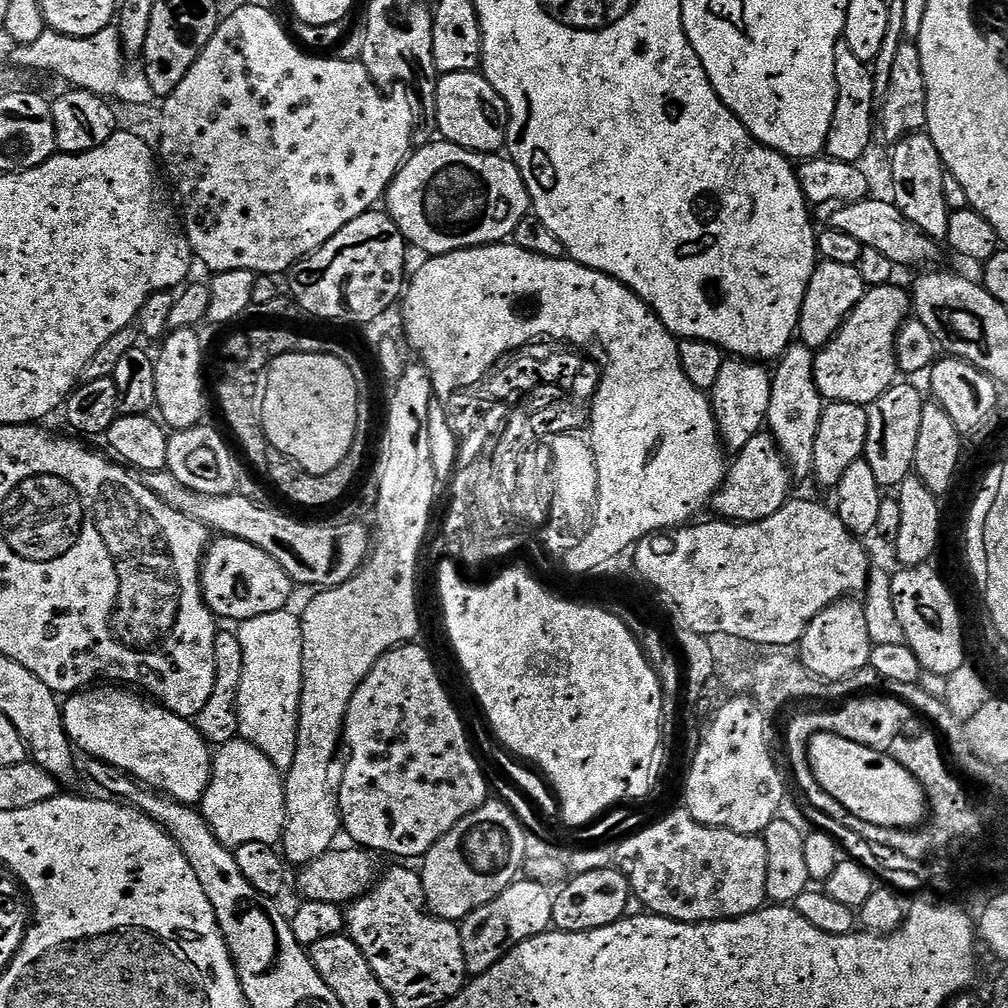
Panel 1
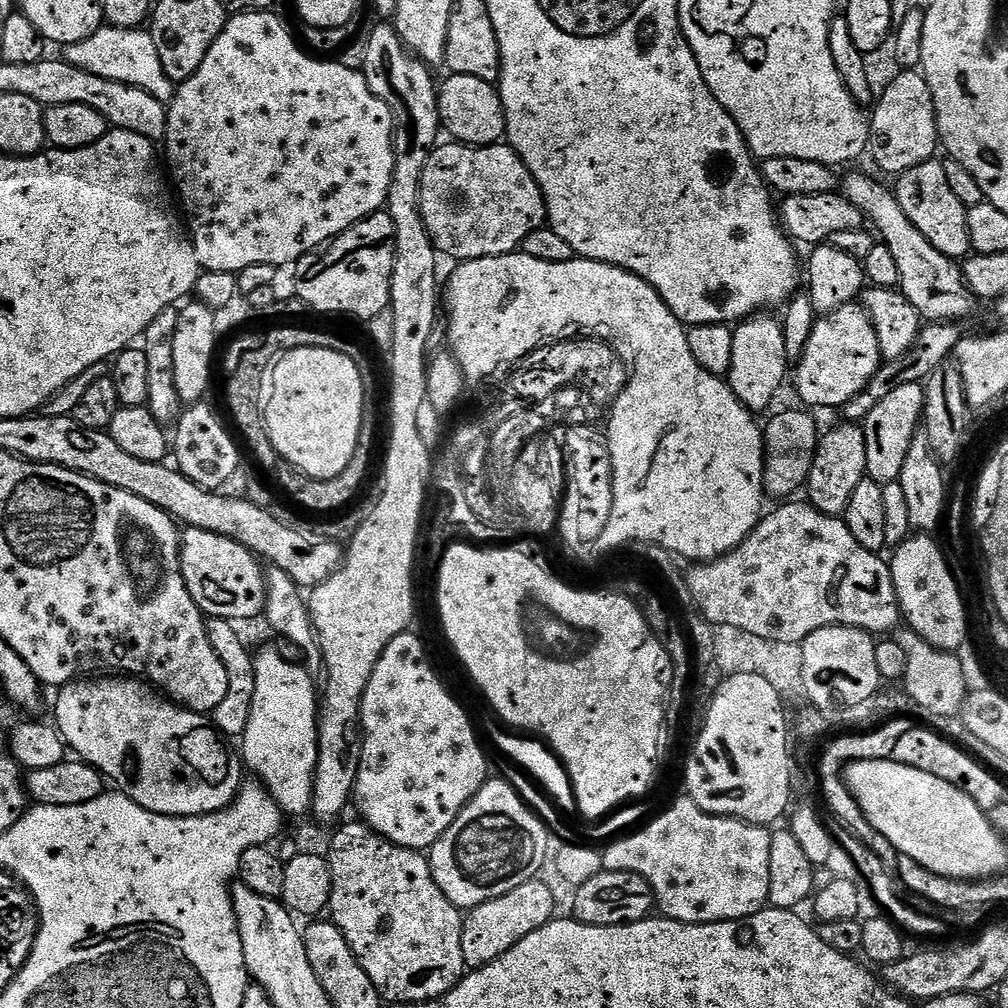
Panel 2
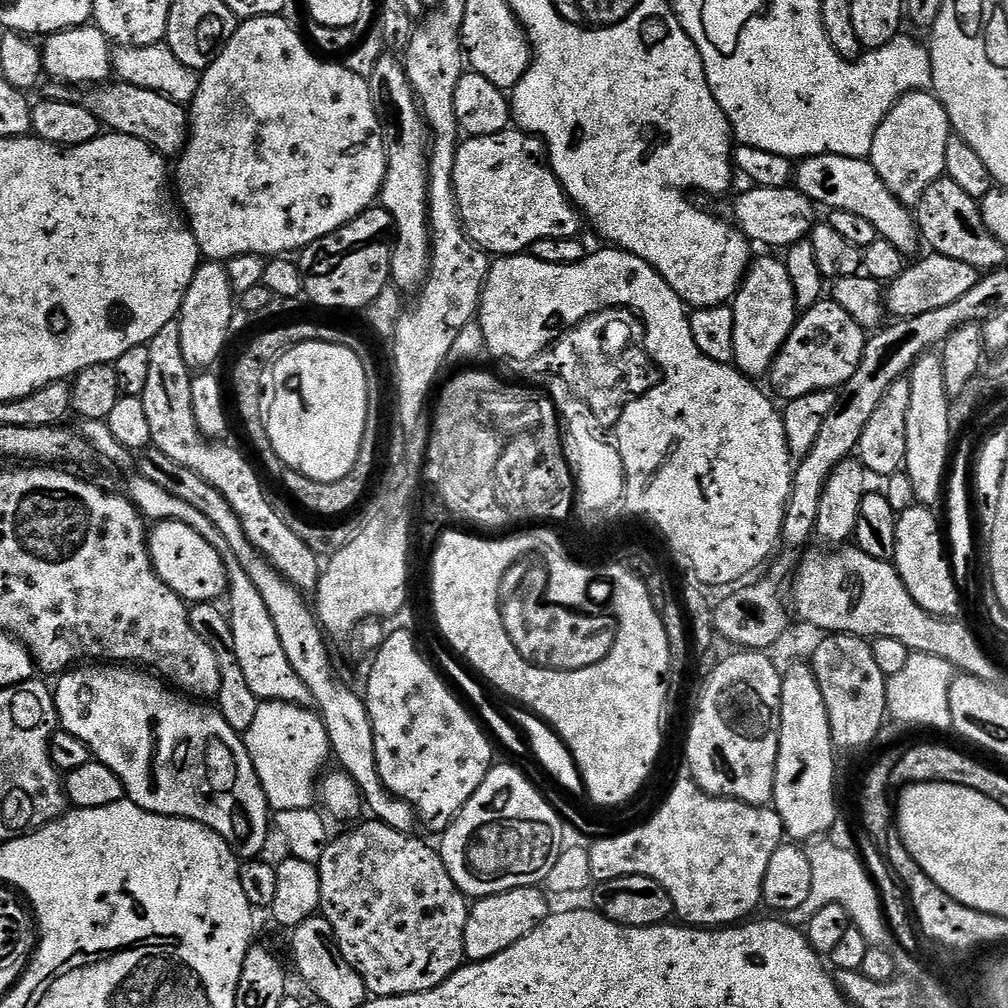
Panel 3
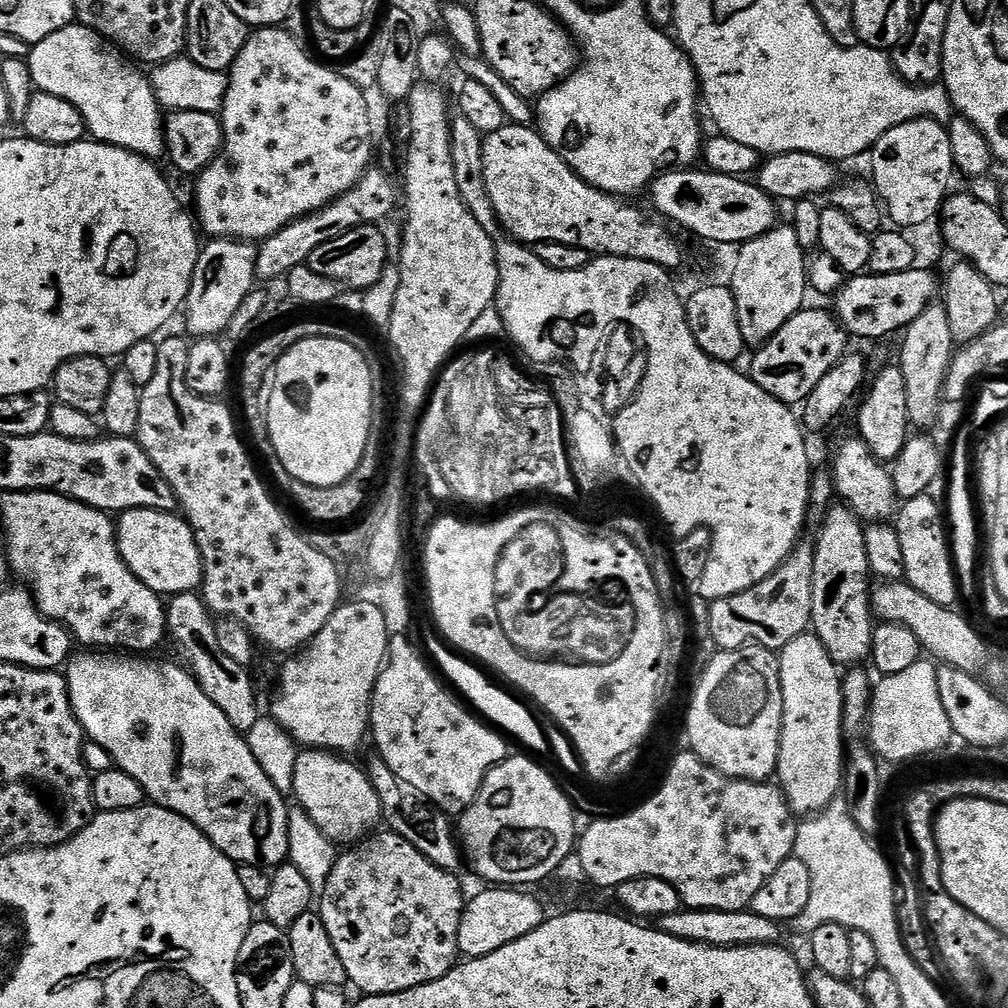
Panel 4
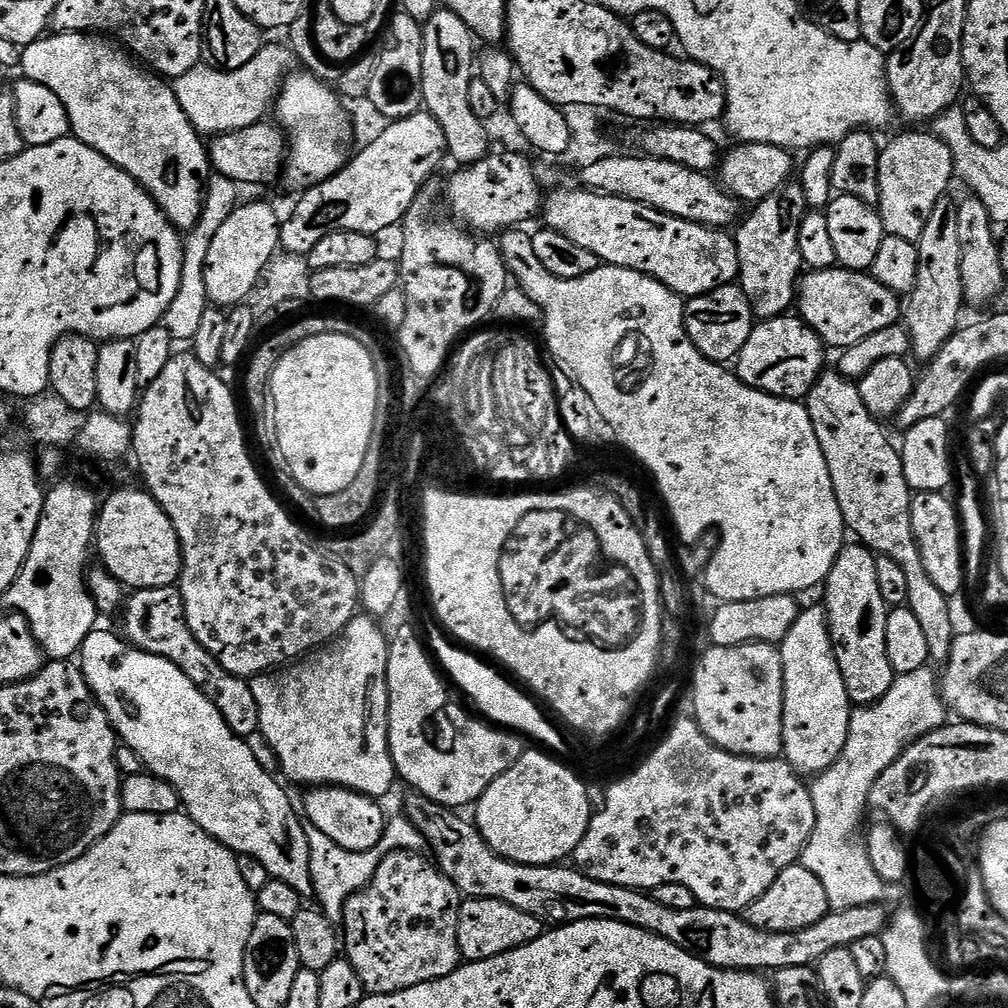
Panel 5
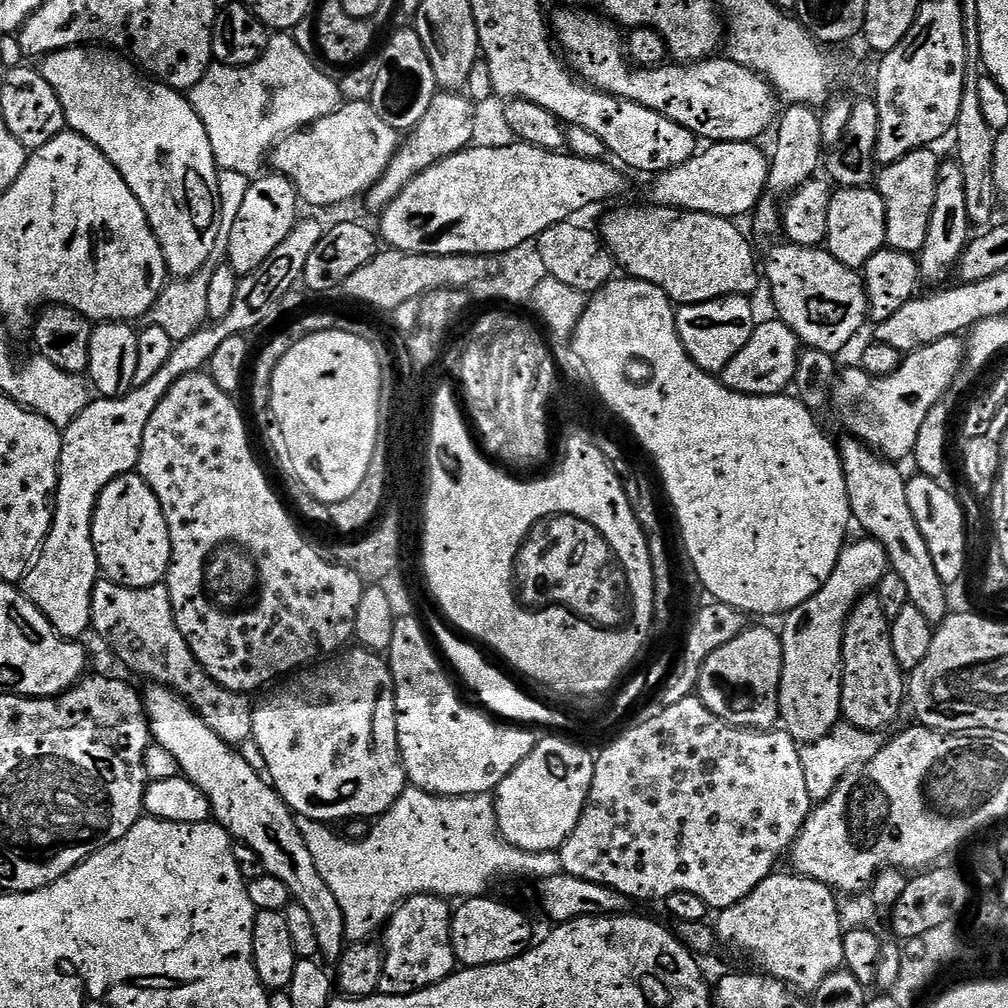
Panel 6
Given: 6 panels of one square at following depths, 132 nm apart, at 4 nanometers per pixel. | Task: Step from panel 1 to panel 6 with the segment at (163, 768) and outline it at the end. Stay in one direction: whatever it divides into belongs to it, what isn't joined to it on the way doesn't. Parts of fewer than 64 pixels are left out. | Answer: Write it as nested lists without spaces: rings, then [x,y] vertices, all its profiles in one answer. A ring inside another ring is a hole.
[[[148,686],[142,695],[153,741],[174,754],[174,762],[178,762],[182,775],[206,794],[215,823],[222,825],[233,841],[250,846],[250,850],[258,850],[265,873],[278,878],[278,882],[286,882],[286,890],[290,890],[293,901],[310,914],[320,941],[343,941],[346,922],[342,918],[342,906],[338,906],[334,890],[326,886],[326,878],[318,874],[288,803],[261,773],[250,767],[250,762],[246,762],[233,745],[218,738],[182,697],[163,686]]]

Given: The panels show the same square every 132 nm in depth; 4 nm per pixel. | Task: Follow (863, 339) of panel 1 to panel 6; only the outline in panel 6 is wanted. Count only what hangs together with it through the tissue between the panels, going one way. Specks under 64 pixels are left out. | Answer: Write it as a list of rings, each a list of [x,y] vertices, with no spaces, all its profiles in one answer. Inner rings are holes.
[[[779,318],[771,319],[765,324],[764,321],[757,323],[754,334],[750,334],[750,342],[746,342],[746,346],[730,358],[723,370],[724,385],[735,392],[744,392],[747,396],[779,396],[793,387],[802,345],[790,326],[783,324]]]

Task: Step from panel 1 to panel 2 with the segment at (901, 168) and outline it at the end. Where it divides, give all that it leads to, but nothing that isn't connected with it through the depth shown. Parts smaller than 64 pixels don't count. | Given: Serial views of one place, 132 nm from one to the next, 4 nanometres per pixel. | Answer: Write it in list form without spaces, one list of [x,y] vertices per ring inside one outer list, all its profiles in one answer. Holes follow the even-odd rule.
[[[933,158],[914,166],[910,170],[899,173],[894,191],[898,198],[898,206],[914,222],[914,226],[934,246],[934,250],[942,250],[952,260],[959,261],[972,252],[970,232],[968,230],[968,209],[954,195],[950,182],[946,182],[946,170],[939,159]]]

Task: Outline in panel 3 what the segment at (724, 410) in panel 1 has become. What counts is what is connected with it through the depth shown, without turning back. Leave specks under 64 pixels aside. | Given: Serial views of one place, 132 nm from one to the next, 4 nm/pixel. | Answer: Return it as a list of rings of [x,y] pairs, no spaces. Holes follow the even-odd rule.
[[[764,254],[768,256],[764,256],[761,260],[753,259],[748,266],[748,272],[744,276],[744,281],[740,284],[740,289],[737,290],[734,299],[731,301],[730,307],[732,309],[732,313],[734,314],[734,366],[740,372],[743,372],[745,376],[749,378],[760,378],[756,376],[764,376],[767,377],[772,370],[772,363],[774,362],[774,358],[778,355],[778,353],[782,350],[782,346],[786,342],[786,338],[790,338],[790,330],[793,326],[795,326],[796,321],[798,319],[798,309],[796,307],[796,299],[794,298],[794,286],[790,286],[790,274],[786,270],[786,266],[784,265],[783,259],[777,258],[775,260],[775,255],[772,254]]]

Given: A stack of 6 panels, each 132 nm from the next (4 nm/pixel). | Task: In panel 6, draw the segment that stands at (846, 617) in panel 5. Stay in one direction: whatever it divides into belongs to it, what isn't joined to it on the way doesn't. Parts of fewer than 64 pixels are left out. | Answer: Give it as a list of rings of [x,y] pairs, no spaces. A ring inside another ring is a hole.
[[[865,594],[852,607],[850,618],[842,638],[842,702],[840,710],[843,719],[862,732],[883,733],[906,708],[906,673],[894,658],[894,646],[890,642],[892,633],[888,615],[882,610],[875,594]]]

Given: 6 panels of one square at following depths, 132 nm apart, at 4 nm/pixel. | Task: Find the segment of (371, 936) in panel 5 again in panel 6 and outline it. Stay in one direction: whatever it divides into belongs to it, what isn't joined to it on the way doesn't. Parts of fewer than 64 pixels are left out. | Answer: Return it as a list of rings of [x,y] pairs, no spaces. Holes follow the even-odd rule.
[[[411,896],[397,908],[382,929],[384,965],[380,979],[380,992],[386,996],[409,996],[423,988],[434,986],[457,971],[458,961],[452,945],[453,905],[442,896]]]

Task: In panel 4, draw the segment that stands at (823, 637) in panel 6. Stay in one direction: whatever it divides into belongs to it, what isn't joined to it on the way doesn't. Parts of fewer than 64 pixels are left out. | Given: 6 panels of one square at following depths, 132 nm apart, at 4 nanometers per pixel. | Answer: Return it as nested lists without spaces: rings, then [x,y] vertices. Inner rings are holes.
[[[814,634],[794,638],[779,649],[784,725],[776,763],[778,787],[797,817],[817,815],[841,795],[846,780],[846,733],[842,672]]]

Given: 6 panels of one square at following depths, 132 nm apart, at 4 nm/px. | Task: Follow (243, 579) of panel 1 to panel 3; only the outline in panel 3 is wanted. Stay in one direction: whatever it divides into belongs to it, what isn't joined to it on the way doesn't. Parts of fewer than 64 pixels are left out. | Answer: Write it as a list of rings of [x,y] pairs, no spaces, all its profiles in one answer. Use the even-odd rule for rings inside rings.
[[[161,520],[151,525],[148,532],[148,554],[158,578],[174,590],[185,602],[207,604],[216,602],[227,593],[226,567],[218,550],[206,542],[201,534],[180,521]]]

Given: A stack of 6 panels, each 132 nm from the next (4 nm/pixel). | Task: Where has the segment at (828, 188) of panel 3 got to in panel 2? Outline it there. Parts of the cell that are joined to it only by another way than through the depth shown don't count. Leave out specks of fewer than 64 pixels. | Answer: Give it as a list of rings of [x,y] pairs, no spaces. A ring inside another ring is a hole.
[[[852,172],[842,180],[842,195],[868,219],[872,219],[871,227],[878,233],[879,239],[894,254],[898,262],[899,291],[918,310],[918,314],[928,322],[964,322],[964,319],[978,307],[978,301],[964,282],[961,265],[952,260],[942,250],[934,250],[926,238],[906,218],[906,214],[898,206],[898,198],[891,187],[879,184],[872,176],[864,172]]]

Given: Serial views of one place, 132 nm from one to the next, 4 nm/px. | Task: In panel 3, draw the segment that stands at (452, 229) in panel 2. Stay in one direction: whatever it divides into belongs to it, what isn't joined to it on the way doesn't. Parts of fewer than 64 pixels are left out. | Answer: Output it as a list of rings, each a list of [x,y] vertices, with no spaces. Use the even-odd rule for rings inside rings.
[[[519,130],[465,139],[457,147],[454,158],[454,190],[460,204],[460,220],[464,223],[468,239],[493,257],[527,253],[534,242],[542,242],[546,238],[574,240],[581,235],[582,217],[553,174],[552,166],[546,159],[544,141]]]

